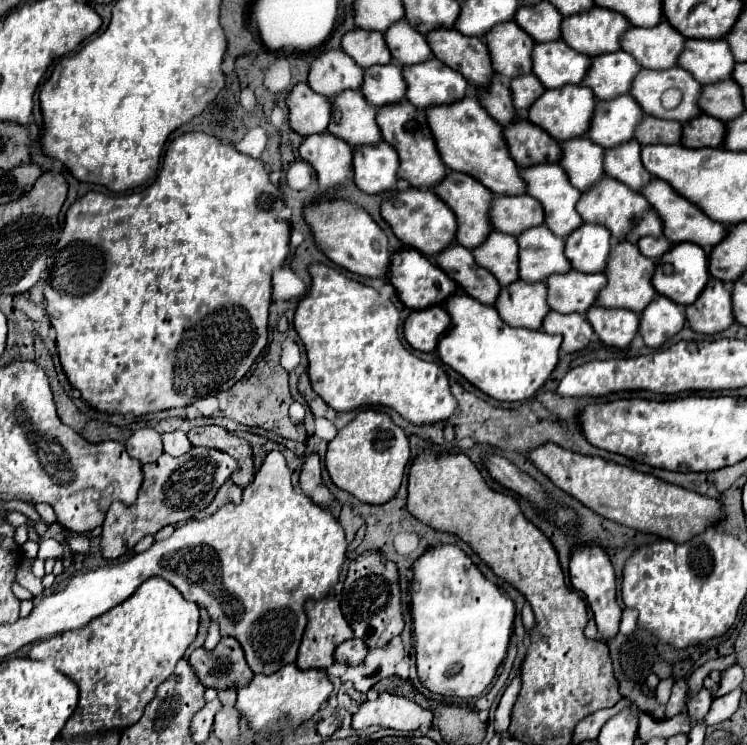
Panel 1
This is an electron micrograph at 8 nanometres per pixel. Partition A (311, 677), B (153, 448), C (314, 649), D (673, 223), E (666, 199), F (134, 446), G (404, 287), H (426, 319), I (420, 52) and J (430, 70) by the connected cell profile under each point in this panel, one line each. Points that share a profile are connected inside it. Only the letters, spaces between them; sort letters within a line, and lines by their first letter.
A
B F
C
D E
G
H
I
J

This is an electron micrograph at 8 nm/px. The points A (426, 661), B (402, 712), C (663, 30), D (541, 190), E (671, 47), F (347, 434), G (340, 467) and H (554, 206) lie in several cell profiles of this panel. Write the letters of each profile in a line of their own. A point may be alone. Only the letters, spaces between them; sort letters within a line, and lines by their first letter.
A
B
C E
D H
F G

